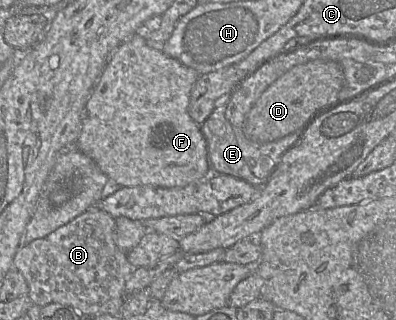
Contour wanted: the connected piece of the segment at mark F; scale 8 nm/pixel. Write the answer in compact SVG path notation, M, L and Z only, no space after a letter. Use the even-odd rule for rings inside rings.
M144 28L123 42L104 68L86 103L82 130L74 145L120 187L184 187L211 172L207 142L188 112L191 90L201 75L162 50L148 46Z

